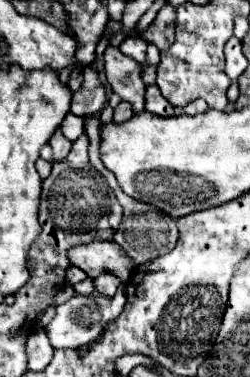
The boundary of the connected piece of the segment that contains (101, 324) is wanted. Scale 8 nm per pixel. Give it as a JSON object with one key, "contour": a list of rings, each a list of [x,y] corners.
{"contour":[[[120,285],[114,297],[104,297],[104,295],[74,295],[72,299],[68,299],[66,303],[58,305],[56,309],[56,317],[48,323],[46,331],[50,337],[52,347],[58,349],[78,349],[90,341],[94,341],[108,323],[116,321],[116,317],[122,313],[126,305],[126,295],[124,295],[124,287]]]}

